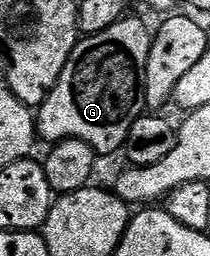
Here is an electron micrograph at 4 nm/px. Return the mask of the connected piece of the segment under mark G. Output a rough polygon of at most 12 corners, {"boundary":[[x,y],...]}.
{"boundary":[[126,17],[76,45],[35,111],[40,138],[126,146],[151,27]]}

